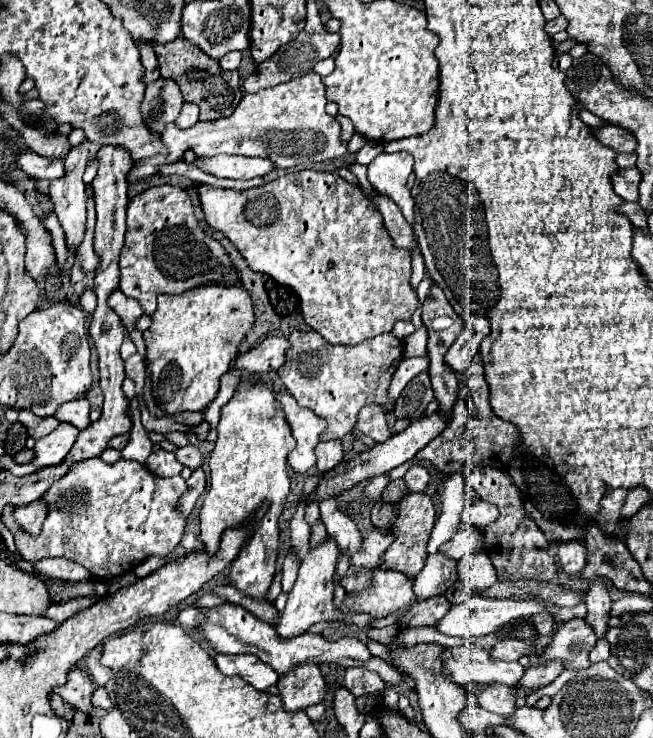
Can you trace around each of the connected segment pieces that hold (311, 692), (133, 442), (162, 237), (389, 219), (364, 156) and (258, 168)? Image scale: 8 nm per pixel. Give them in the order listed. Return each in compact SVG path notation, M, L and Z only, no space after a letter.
M302 664L292 668L278 680L278 688L282 704L288 712L306 710L326 698L326 682L318 664Z
M134 396L130 400L132 430L130 430L130 440L128 444L120 450L122 458L130 458L130 460L138 460L138 462L146 462L146 458L152 452L152 442L148 438L148 432L142 426L140 411L138 408L138 397Z
M158 186L158 188L148 188L142 194L134 196L128 202L128 230L126 230L126 242L120 254L120 290L128 298L138 300L144 312L152 316L156 310L158 294L182 294L190 288L200 288L206 284L238 286L240 276L224 246L218 240L212 240L198 226L188 194L178 186Z
M384 194L374 196L372 202L374 202L374 204L378 206L378 210L382 212L386 230L388 230L390 238L394 240L394 246L396 246L396 248L402 248L402 250L408 250L408 252L412 254L414 248L416 248L414 234L412 234L410 224L404 220L402 212L398 210L398 206L396 206L388 196L384 196Z
M367 142L365 146L356 153L356 163L368 165L377 155L383 152L383 144Z
M226 154L214 158L196 158L194 166L218 178L234 178L234 180L266 176L272 170L276 170L274 162L266 158L242 158L242 156L226 156Z

